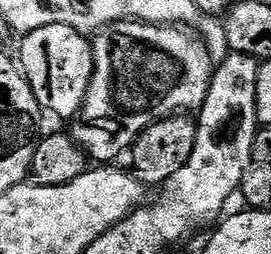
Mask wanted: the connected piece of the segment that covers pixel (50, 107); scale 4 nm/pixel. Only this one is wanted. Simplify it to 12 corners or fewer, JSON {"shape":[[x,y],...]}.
{"shape":[[68,25],[21,40],[38,104],[73,121],[92,82],[91,41]]}

